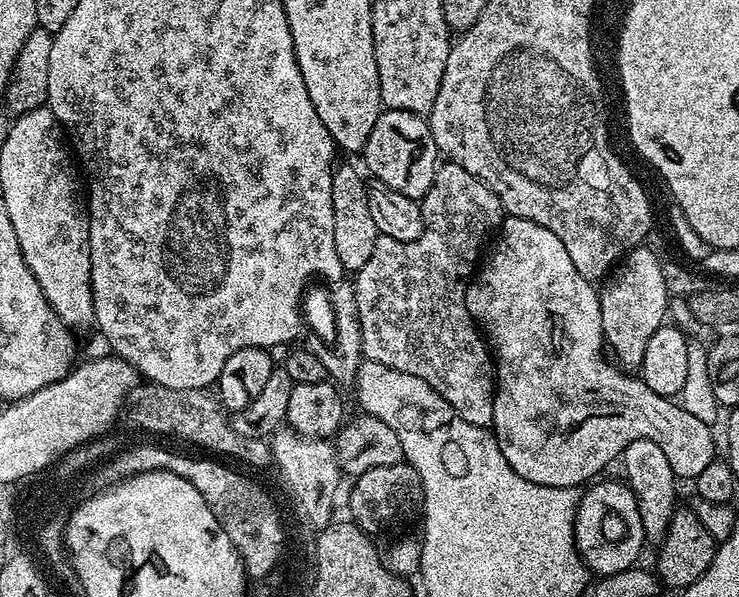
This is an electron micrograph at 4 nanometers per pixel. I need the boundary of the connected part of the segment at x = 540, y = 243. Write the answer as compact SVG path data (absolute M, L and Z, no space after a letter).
M505 215L504 219L500 221L498 235L495 240L496 245L492 248L492 257L488 261L485 259L479 265L478 271L473 275L472 279L468 281L466 310L476 321L485 341L487 341L491 351L494 353L496 393L494 394L494 418L492 419L490 431L495 436L506 462L510 462L514 474L522 474L522 478L526 478L530 482L538 482L538 486L580 488L589 482L595 481L603 473L600 471L607 464L614 463L615 465L621 459L630 442L635 442L638 439L649 439L650 442L657 443L670 461L688 460L689 473L695 474L706 470L706 466L710 466L710 462L717 459L718 456L716 444L712 441L713 425L694 418L675 399L662 394L654 394L654 390L650 390L650 386L646 386L646 382L641 380L639 375L629 374L623 367L617 366L609 359L606 355L606 345L604 343L602 310L600 309L600 294L597 285L591 280L582 278L582 274L578 274L578 269L574 266L570 253L566 251L566 246L562 246L562 241L558 238L558 234L553 234L551 230L546 230L546 226L538 226L538 222L530 222L526 218Z

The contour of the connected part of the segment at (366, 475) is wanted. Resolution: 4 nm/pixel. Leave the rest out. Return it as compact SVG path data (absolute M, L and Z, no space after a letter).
M406 462L390 466L374 466L374 470L366 470L351 483L352 493L348 496L348 508L352 511L351 519L363 532L369 534L398 527L415 512L417 515L424 502L422 478L418 478L418 470L414 470L414 466Z

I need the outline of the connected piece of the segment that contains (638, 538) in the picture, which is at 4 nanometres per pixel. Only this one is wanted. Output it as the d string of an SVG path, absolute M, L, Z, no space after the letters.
M600 478L583 489L576 508L576 551L596 574L611 574L633 567L646 547L638 502L623 479Z

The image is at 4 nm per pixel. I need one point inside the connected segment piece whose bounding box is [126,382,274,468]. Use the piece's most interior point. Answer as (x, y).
(192, 416)

